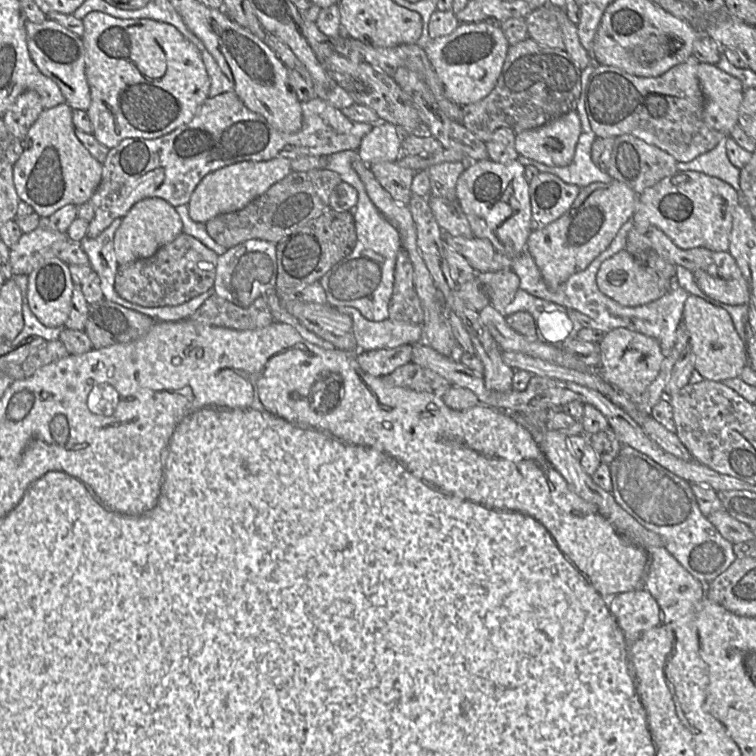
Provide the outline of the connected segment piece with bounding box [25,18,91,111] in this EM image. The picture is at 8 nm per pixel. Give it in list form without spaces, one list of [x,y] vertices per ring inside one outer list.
[[[47,18],[42,23],[25,22],[27,47],[33,62],[42,74],[52,79],[74,109],[87,111],[91,104],[90,87],[85,72],[85,47],[82,37]]]

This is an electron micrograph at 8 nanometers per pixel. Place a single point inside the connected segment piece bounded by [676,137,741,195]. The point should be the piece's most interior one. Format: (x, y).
(715, 163)

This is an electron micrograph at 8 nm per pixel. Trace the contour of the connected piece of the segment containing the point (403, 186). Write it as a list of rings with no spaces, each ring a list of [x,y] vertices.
[[[381,161],[368,165],[381,186],[394,201],[409,206],[412,199],[411,184],[415,173],[401,167],[398,162]]]

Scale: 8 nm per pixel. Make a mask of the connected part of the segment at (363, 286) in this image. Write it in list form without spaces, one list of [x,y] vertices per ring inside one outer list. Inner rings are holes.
[[[342,151],[326,159],[326,170],[338,173],[342,182],[352,186],[358,193],[358,203],[352,211],[355,221],[357,243],[353,251],[334,265],[320,280],[327,304],[333,307],[351,307],[372,322],[389,318],[389,302],[393,292],[397,254],[401,250],[398,229],[373,204],[364,184],[352,167],[354,160],[361,160],[358,151]]]

